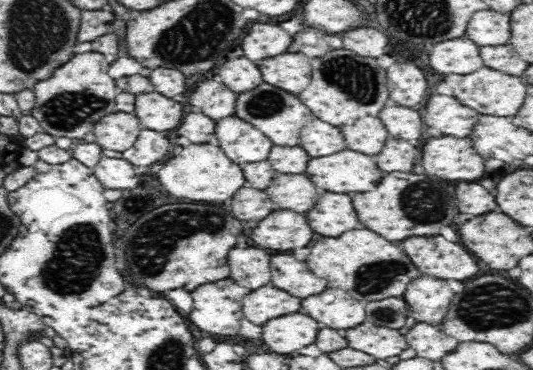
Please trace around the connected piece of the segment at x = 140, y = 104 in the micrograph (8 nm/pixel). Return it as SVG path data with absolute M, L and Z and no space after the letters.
M142 93L135 96L133 115L143 128L167 132L167 129L179 127L183 107L181 103L167 99L161 93Z

